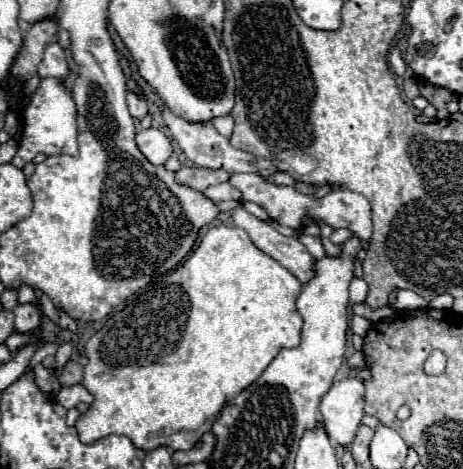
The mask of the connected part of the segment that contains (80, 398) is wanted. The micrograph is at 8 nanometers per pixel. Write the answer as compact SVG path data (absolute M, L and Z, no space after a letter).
M81 385L63 387L63 389L59 391L59 395L57 395L57 403L61 403L61 405L67 407L67 409L71 409L71 407L75 407L75 405L79 405L79 403L91 405L91 401L93 401L93 397L91 397Z

